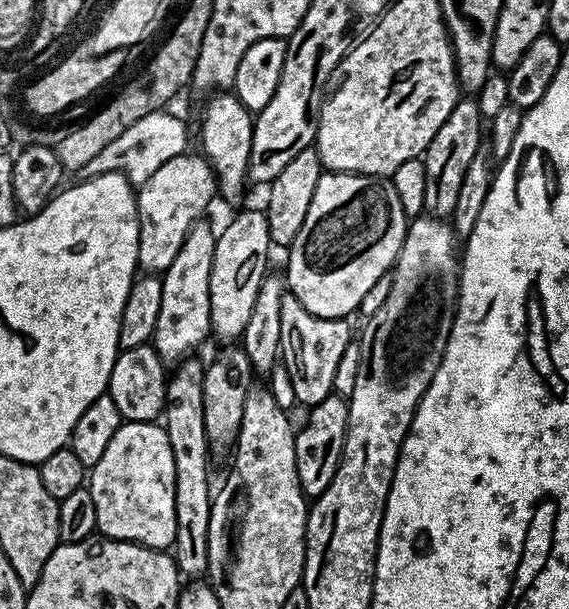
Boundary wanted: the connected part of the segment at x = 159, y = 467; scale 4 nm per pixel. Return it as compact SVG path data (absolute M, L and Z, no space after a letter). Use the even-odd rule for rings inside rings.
M121 423L102 458L86 480L94 498L96 532L101 537L130 541L145 548L169 549L176 536L174 455L167 430L159 423Z

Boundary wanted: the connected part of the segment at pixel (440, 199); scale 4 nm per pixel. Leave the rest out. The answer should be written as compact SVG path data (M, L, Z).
M461 98L457 100L454 110L450 110L450 118L442 122L438 134L430 138L430 146L422 157L426 170L424 212L427 215L448 218L451 217L454 206L458 206L458 193L462 187L462 178L466 178L466 170L470 162L474 162L474 154L478 154L482 146L480 123L482 123L482 117L476 99Z

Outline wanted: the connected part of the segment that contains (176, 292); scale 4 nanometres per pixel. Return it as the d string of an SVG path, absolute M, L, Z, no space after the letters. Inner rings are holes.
M201 218L196 221L191 230L186 234L186 238L182 242L182 248L178 250L178 254L174 257L174 262L170 262L170 266L162 274L162 307L158 309L158 326L154 326L154 334L151 338L151 345L156 349L156 353L162 358L162 362L166 366L177 366L188 357L191 357L193 353L196 352L195 348L203 342L204 339L209 339L210 333L212 331L212 323L210 322L210 266L214 262L214 246L216 245L217 233L212 232L212 228L207 224L207 219Z

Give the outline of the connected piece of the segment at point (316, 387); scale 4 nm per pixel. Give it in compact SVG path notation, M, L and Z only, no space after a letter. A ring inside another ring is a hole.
M285 294L282 298L282 338L280 339L280 360L287 370L290 384L296 395L296 404L311 406L322 402L322 398L333 395L334 374L338 371L338 361L346 351L346 346L353 343L352 328L347 319L331 320L330 318L318 318L298 302L298 298L291 294Z

